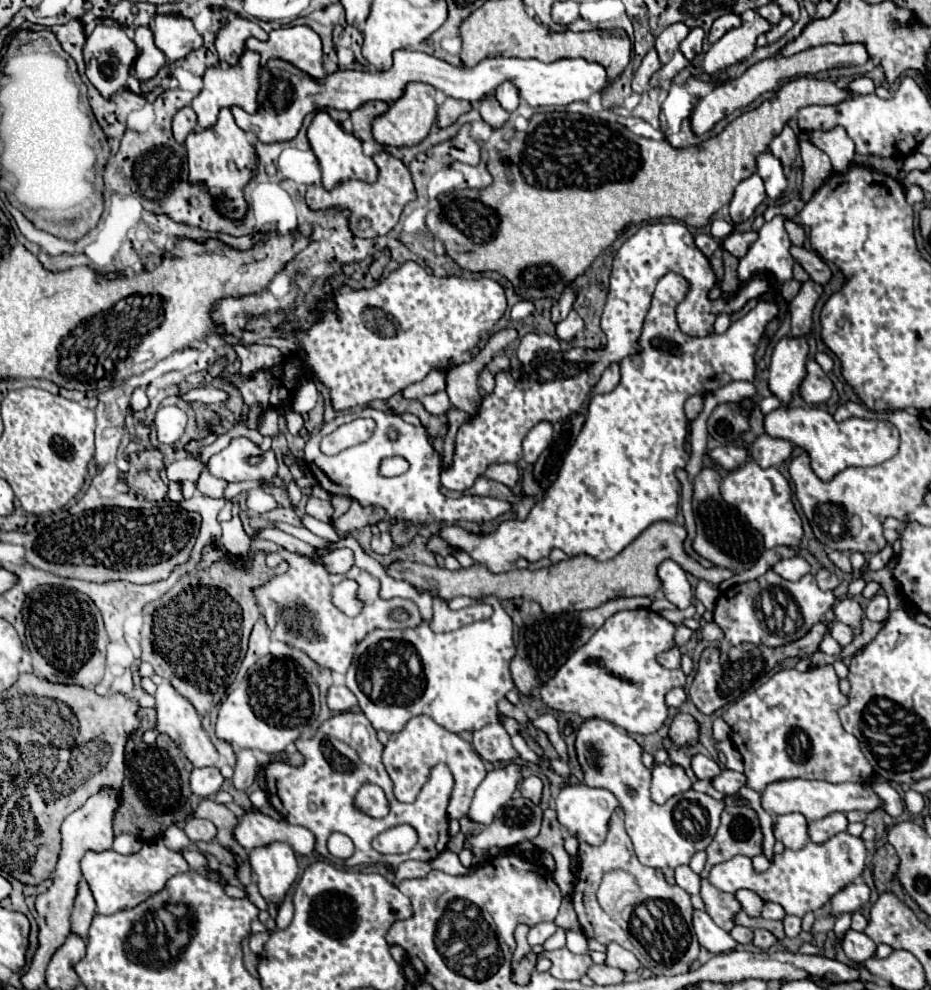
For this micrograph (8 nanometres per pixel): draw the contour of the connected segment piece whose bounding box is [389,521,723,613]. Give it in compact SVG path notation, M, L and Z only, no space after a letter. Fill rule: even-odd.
M657 521L633 541L633 545L627 545L617 557L609 561L597 561L591 555L577 555L569 561L561 561L555 565L549 565L547 569L539 571L529 571L529 569L511 569L507 573L489 573L483 565L471 565L467 569L459 571L449 571L443 567L425 567L419 563L411 561L397 561L397 569L389 567L397 579L403 579L417 587L417 591L427 591L427 593L437 593L445 601L451 601L457 595L465 597L483 597L483 595L495 595L499 599L513 599L513 597L523 597L541 603L545 613L563 613L563 611L581 611L581 609L595 609L597 605L603 605L605 601L613 597L655 597L661 589L661 579L657 575L657 567L671 559L683 567L683 571L695 575L697 579L703 579L711 585L717 585L723 575L719 567L705 569L701 567L695 559L691 559L685 549L683 541L687 537L687 531L683 525L673 523L673 521Z

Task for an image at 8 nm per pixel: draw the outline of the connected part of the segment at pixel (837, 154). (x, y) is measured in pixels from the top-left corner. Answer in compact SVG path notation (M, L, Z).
M835 125L829 131L801 131L799 139L805 139L815 147L819 147L821 151L825 151L831 157L833 169L839 173L843 173L853 163L855 145L847 137L845 129L839 125Z

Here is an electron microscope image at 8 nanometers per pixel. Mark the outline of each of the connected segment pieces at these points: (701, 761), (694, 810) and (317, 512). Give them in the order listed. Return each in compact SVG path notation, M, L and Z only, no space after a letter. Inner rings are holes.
M701 753L693 755L693 759L691 759L691 769L693 769L693 773L695 773L699 779L709 779L709 781L721 773L719 763L715 763L713 759L709 759L709 757L701 755Z
M589 719L577 729L577 757L585 771L585 783L589 787L609 789L625 811L625 829L633 841L637 859L647 867L679 867L687 865L697 851L705 851L719 829L719 817L723 801L715 801L705 793L693 789L675 795L665 805L657 805L649 797L647 783L651 783L651 771L641 763L643 749L623 729L601 721Z
M309 497L307 499L307 505L305 505L305 513L319 519L319 521L325 521L325 523L331 523L331 517L333 517L333 505L331 501L321 501L317 497Z

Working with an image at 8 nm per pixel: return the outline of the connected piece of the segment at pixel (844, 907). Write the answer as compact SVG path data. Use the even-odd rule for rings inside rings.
M863 881L849 883L841 891L837 891L829 901L829 915L837 917L841 913L855 913L863 903L869 901L869 887Z

